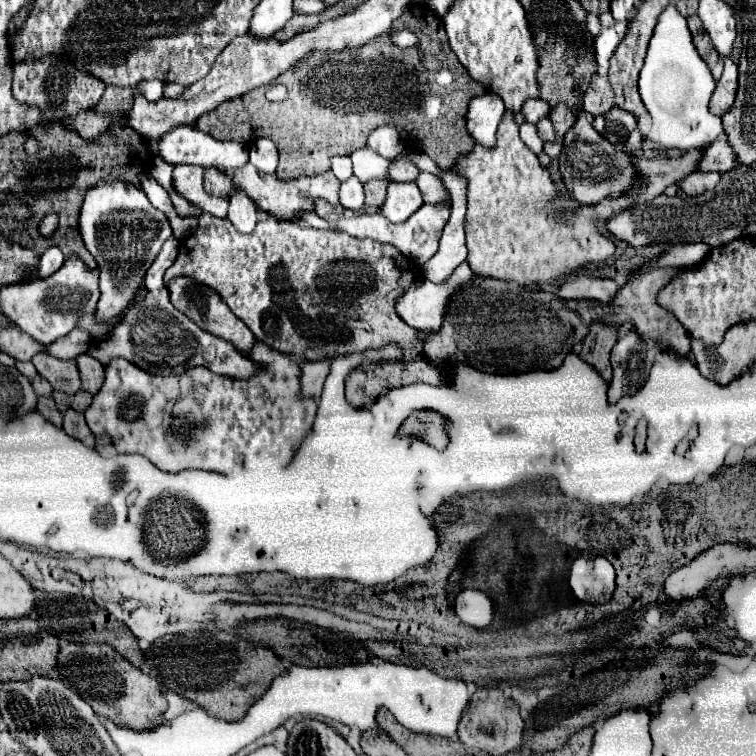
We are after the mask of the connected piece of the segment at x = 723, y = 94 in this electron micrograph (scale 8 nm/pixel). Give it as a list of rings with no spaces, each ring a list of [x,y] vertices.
[[[725,58],[725,70],[711,96],[709,110],[715,116],[721,116],[725,110],[731,108],[731,104],[735,100],[735,92],[737,92],[737,64],[731,58]]]

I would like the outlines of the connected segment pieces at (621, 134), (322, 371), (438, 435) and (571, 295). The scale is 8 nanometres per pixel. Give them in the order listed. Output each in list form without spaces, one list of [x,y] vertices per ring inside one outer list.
[[[617,106],[601,116],[595,116],[593,128],[611,144],[621,144],[627,150],[637,150],[643,146],[643,134],[639,132],[637,118]]]
[[[329,360],[319,362],[299,362],[301,370],[301,396],[305,398],[319,398],[325,376],[329,374]]]
[[[429,410],[413,412],[405,420],[405,424],[401,424],[399,434],[417,436],[427,444],[433,444],[433,448],[437,450],[443,450],[449,444],[449,436],[445,432],[445,418],[439,412],[429,412]]]
[[[575,276],[569,278],[563,286],[559,296],[565,300],[597,300],[603,304],[609,304],[613,300],[613,296],[617,294],[619,286],[615,284],[615,280],[609,278],[593,278],[593,276]]]

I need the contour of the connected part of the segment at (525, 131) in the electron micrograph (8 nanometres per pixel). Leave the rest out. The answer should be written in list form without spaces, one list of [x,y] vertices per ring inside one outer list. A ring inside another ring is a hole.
[[[523,122],[521,124],[521,140],[527,144],[527,148],[531,148],[535,154],[543,152],[543,140],[537,134],[537,126]]]

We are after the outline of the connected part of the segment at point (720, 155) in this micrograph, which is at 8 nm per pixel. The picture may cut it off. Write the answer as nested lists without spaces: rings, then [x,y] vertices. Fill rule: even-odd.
[[[725,136],[713,140],[711,144],[705,146],[705,156],[701,156],[701,164],[699,170],[715,170],[715,172],[727,172],[731,168],[735,168],[735,152],[731,150],[731,146],[727,144]]]

